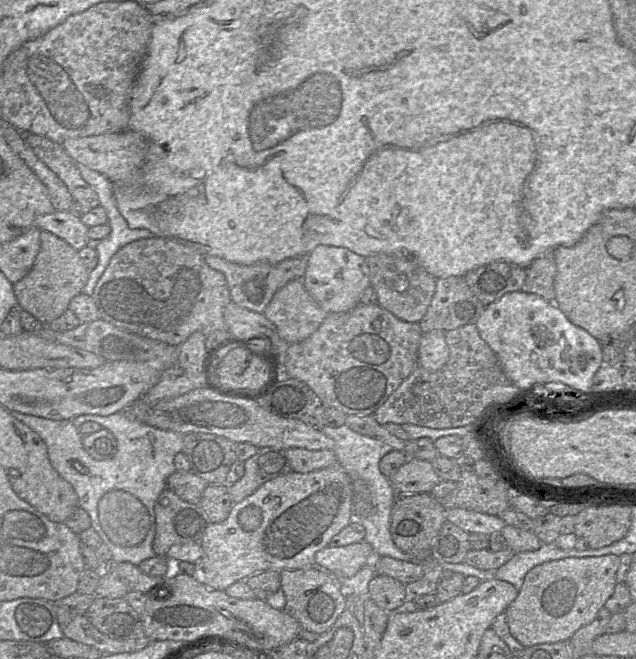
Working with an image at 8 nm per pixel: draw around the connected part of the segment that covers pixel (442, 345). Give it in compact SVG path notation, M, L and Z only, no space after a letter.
M433 330L422 334L418 347L418 366L428 371L438 371L447 363L448 358L445 332Z

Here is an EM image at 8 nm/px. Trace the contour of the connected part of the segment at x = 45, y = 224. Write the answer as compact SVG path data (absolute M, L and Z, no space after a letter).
M54 211L37 217L32 227L57 236L77 251L86 247L88 243L89 227L83 224L80 215L74 212Z

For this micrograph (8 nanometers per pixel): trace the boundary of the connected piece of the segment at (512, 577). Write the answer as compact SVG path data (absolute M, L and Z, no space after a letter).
M554 543L543 544L535 551L515 553L509 561L492 572L491 576L509 582L519 590L527 572L536 565L568 557L579 557L580 553L585 552L589 552L589 549L582 551L574 548L563 550L556 547Z

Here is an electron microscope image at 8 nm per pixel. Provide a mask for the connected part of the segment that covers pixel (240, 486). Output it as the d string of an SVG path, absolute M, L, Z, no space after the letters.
M260 448L254 456L245 461L244 466L243 477L228 485L234 504L252 495L266 482L292 471L287 449L284 448Z

